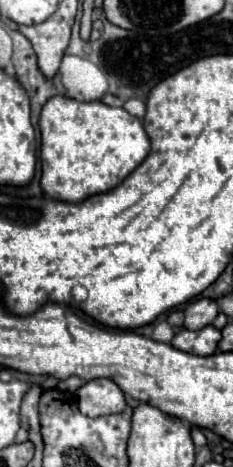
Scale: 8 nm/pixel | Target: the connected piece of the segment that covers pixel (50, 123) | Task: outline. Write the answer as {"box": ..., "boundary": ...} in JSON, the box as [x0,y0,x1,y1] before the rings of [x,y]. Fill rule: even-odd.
{"box":[40,95,150,201],"boundary":[[[68,95],[52,97],[40,113],[40,185],[48,197],[58,201],[84,201],[84,197],[114,189],[148,155],[150,139],[138,117],[122,107],[110,107],[102,101],[82,103]]]}

